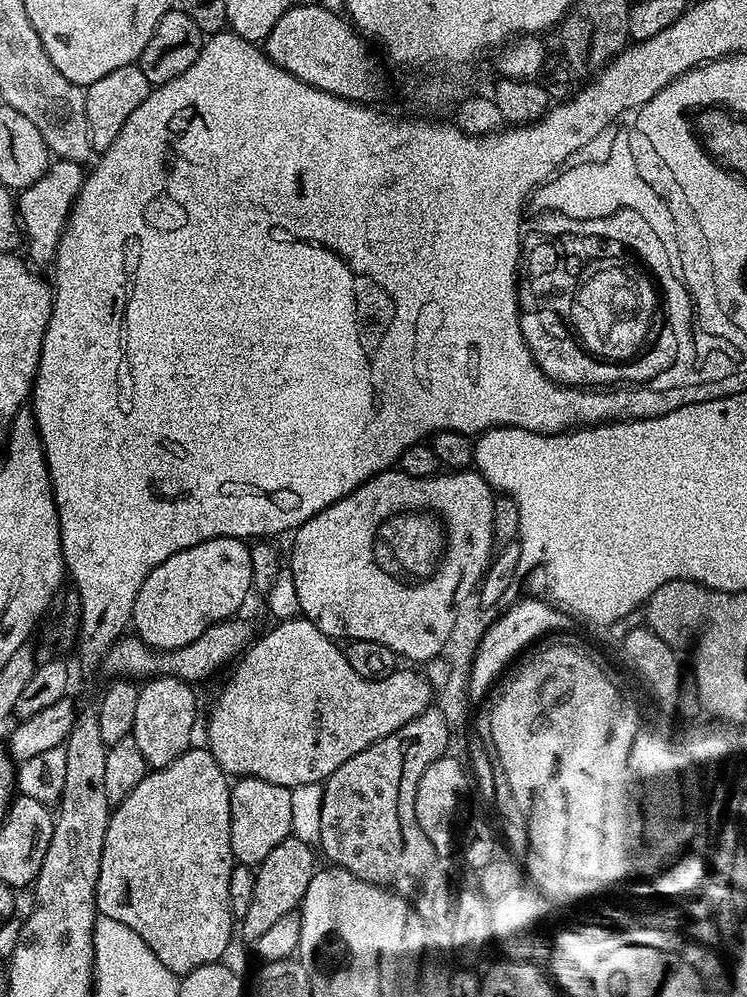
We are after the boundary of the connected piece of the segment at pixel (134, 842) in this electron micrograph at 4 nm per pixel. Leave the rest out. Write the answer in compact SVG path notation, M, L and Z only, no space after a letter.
M193 746L187 752L183 752L177 760L170 762L170 766L149 771L134 786L134 790L130 791L130 794L126 794L124 800L111 809L106 826L106 842L102 846L102 866L98 870L97 913L130 926L130 930L134 930L134 934L138 934L138 938L142 938L142 942L146 942L146 946L150 946L150 950L154 950L154 954L158 954L158 962L162 962L162 966L166 966L171 972L187 974L198 966L223 961L225 959L224 951L227 950L228 943L232 940L232 932L234 936L234 917L230 910L230 874L234 867L234 857L230 846L231 825L230 780L218 766L218 762L207 747Z

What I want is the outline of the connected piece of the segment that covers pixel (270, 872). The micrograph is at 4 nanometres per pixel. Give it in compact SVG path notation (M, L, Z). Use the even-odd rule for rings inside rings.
M287 836L255 869L254 895L250 897L250 910L239 921L238 932L254 942L266 934L266 929L276 925L278 918L297 911L301 902L304 901L306 886L310 886L310 878L318 870L316 864L317 853L313 845L302 842L297 836ZM312 851L314 853L312 853Z

